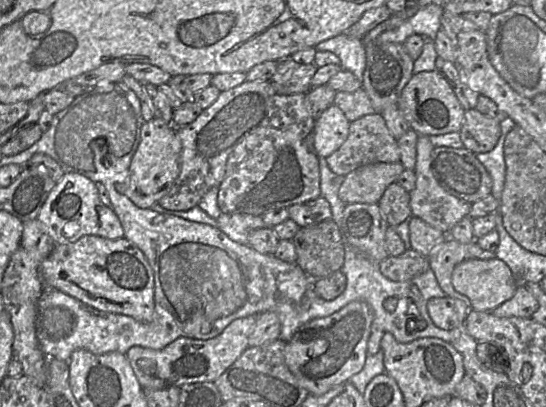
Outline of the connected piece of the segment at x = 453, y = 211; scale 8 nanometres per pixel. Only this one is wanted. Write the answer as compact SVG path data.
M419 135L416 149L416 164L414 173L416 176L415 188L410 191L410 207L412 216L417 217L430 226L449 234L452 228L470 211L471 205L462 199L458 199L446 193L436 182L434 182L431 174L430 156L434 146L429 140L429 136Z

